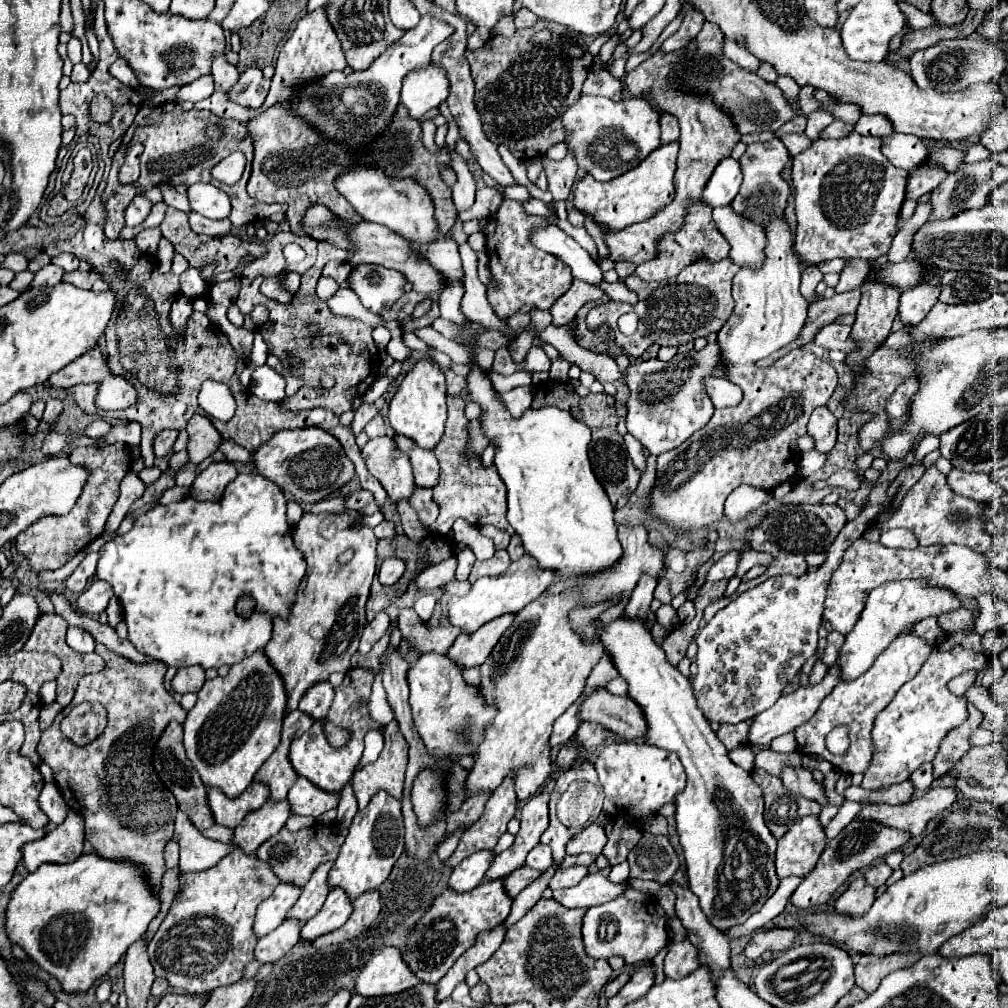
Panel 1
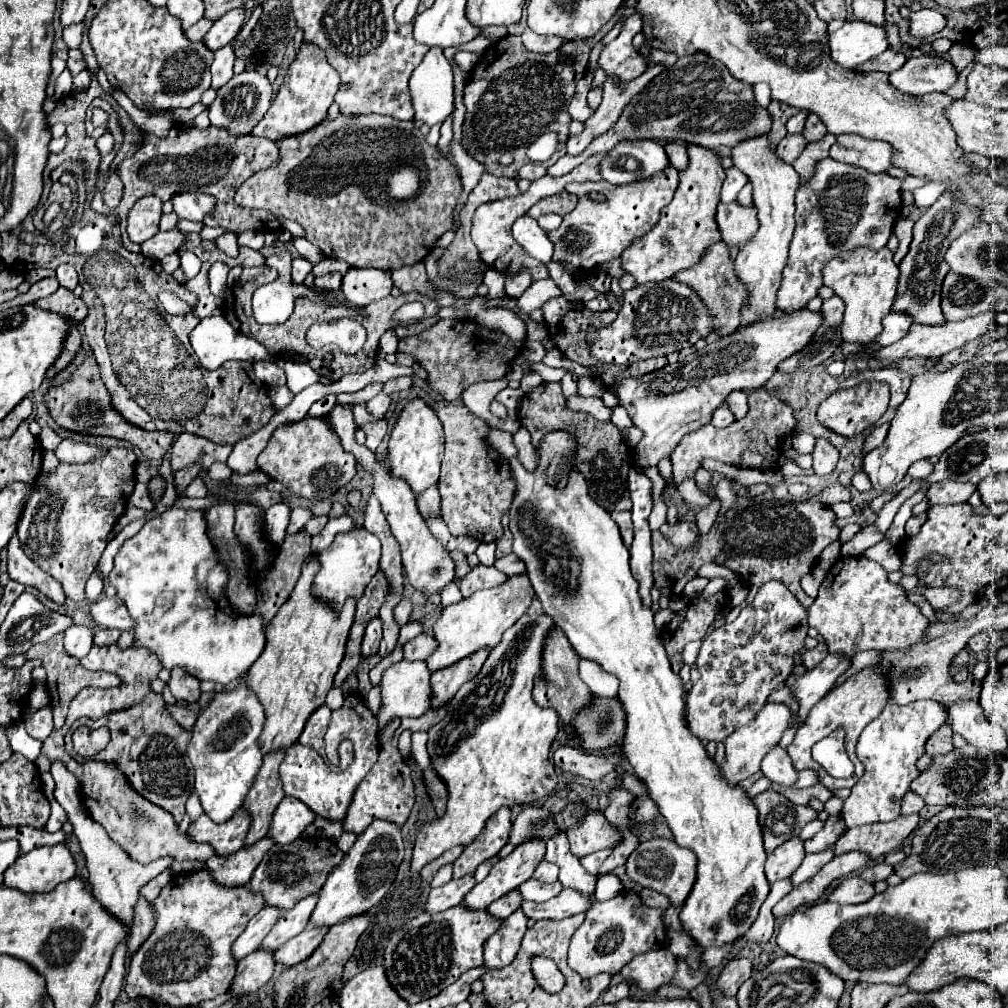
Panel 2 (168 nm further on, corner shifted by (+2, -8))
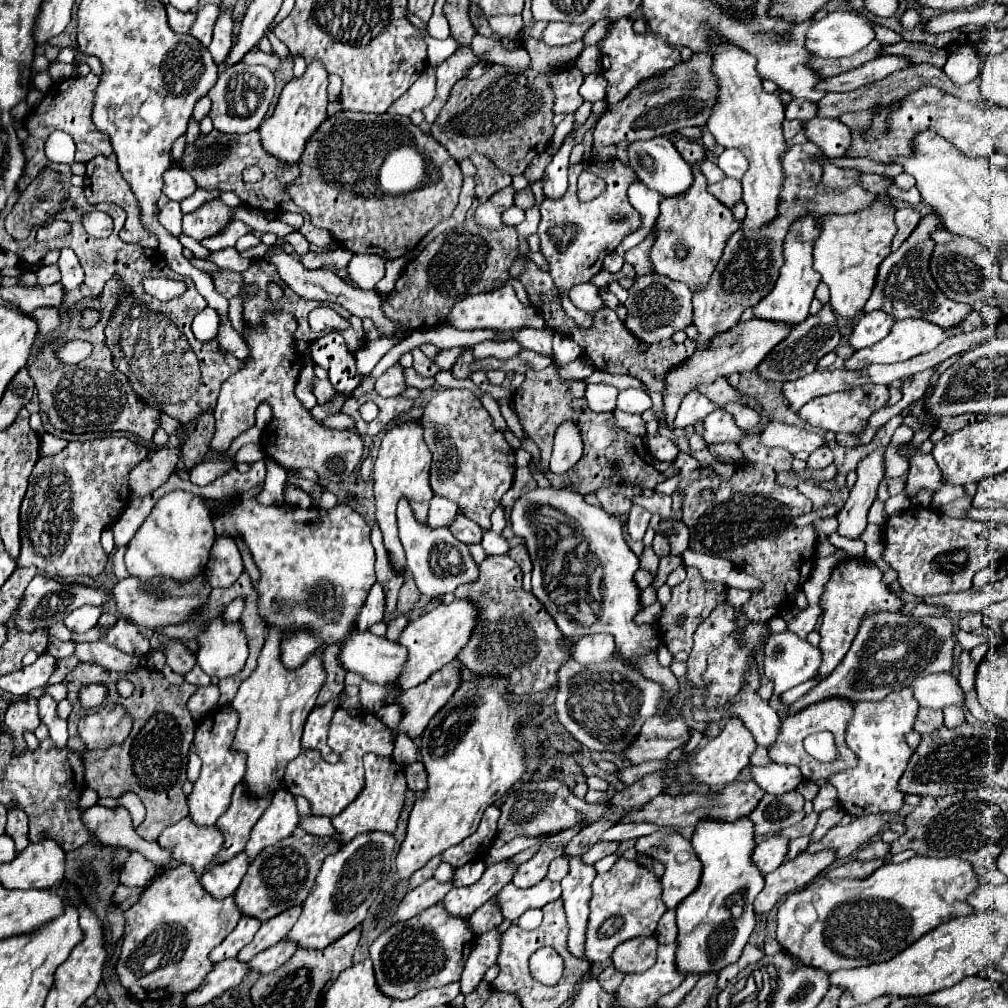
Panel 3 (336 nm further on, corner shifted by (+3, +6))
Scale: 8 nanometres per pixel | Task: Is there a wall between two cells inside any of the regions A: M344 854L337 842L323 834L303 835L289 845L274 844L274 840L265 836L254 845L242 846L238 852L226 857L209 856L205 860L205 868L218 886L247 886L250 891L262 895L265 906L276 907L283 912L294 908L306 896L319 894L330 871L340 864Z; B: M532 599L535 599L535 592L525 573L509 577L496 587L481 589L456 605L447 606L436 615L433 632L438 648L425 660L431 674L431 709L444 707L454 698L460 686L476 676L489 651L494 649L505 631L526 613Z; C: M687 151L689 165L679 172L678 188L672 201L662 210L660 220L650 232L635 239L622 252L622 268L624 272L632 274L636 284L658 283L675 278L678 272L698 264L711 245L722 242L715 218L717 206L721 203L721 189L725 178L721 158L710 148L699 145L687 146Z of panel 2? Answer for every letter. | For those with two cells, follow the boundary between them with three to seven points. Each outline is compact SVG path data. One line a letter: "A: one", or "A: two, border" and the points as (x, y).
A: two, border (275, 844), (263, 855), (253, 870), (247, 886)
B: two, border (490, 649), (482, 648), (476, 650), (452, 665), (442, 667), (431, 674)
C: one

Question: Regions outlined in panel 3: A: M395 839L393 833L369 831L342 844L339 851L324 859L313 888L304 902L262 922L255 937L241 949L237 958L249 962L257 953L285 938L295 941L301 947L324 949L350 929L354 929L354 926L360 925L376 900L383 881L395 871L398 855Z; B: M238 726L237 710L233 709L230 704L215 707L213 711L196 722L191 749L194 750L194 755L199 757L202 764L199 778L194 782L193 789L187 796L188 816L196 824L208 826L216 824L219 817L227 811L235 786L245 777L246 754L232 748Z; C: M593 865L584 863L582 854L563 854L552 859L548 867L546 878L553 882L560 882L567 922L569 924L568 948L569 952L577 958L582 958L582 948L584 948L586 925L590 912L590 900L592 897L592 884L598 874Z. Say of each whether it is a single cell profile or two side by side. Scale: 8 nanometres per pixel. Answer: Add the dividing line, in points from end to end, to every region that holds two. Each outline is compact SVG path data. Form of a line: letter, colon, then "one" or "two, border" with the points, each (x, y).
A: two, border (302, 903), (301, 912), (288, 930), (287, 937)
B: one
C: two, border (563, 854), (568, 864), (568, 870), (560, 882)

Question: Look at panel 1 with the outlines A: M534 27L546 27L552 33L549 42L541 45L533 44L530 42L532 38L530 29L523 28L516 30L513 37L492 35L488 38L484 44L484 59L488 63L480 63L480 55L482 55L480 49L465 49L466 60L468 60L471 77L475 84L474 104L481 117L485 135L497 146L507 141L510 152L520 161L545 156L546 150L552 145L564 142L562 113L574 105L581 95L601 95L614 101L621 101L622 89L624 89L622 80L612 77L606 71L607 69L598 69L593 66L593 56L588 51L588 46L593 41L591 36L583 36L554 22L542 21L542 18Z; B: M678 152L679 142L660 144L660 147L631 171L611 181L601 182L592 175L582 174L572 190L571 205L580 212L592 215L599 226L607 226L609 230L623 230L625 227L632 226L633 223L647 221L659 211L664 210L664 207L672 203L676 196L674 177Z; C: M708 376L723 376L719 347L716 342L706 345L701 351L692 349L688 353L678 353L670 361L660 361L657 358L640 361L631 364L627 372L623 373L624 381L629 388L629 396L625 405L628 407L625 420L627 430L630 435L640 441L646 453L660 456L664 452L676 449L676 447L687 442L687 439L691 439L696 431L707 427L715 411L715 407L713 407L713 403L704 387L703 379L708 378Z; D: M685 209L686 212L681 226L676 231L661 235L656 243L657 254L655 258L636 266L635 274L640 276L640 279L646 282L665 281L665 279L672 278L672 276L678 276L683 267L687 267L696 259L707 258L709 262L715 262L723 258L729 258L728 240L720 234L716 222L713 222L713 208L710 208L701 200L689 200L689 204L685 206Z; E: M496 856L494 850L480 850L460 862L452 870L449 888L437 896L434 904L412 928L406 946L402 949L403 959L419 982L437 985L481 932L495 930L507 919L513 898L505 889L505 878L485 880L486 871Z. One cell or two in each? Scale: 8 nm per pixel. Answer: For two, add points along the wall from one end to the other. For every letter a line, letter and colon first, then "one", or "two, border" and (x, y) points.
A: two, border (592, 65), (589, 68), (586, 79), (582, 83), (581, 94)
B: one
C: one
D: one
E: two, border (484, 880), (470, 890), (456, 891), (449, 888)

